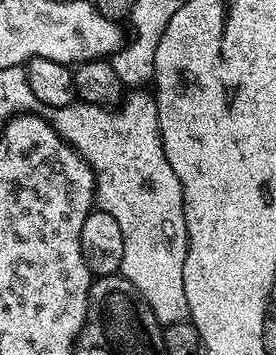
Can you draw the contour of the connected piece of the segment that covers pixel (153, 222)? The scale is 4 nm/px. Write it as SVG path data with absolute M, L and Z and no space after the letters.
M151 93L131 94L119 103L118 108L91 106L89 102L77 100L60 109L49 111L48 119L53 128L88 161L89 168L96 176L95 205L114 216L114 220L118 220L118 228L122 228L124 255L120 261L119 273L147 302L157 322L183 323L188 314L182 284L184 257L188 254L184 189L178 176L174 176L174 168L170 168L160 144L155 97Z

